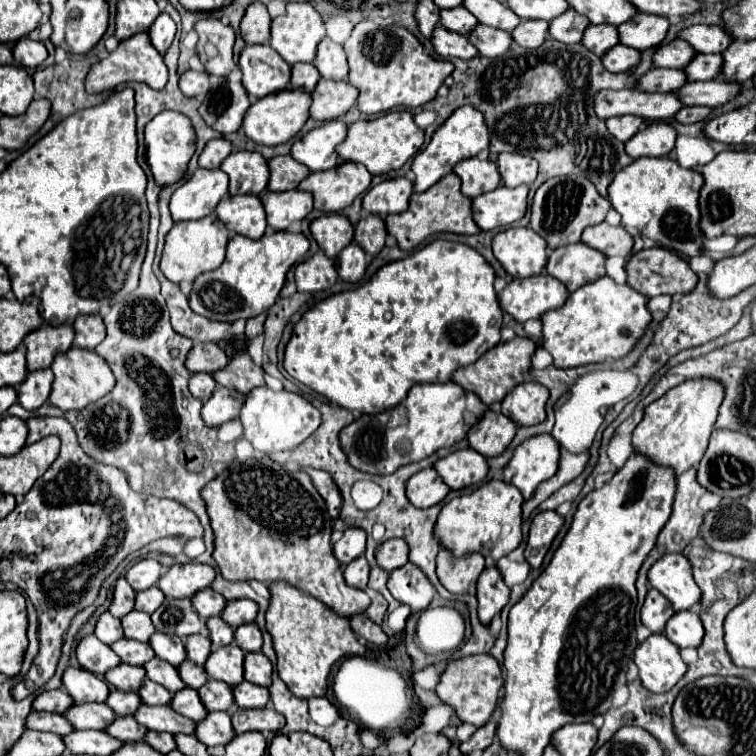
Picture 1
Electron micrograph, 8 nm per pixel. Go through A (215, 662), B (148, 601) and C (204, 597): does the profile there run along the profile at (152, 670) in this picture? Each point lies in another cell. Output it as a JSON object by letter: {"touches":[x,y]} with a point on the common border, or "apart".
{"A":"apart","B":"apart","C":"apart"}

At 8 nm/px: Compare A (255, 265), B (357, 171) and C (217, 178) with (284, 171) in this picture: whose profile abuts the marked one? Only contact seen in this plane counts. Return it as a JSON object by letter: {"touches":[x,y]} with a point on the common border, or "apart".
{"A":"apart","B":{"touches":[303,179]},"C":"apart"}

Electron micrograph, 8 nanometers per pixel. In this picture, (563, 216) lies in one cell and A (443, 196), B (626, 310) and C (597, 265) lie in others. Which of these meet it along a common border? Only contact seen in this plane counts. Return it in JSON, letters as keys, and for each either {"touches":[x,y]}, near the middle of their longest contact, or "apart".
{"A":"apart","B":"apart","C":{"touches":[565,244]}}

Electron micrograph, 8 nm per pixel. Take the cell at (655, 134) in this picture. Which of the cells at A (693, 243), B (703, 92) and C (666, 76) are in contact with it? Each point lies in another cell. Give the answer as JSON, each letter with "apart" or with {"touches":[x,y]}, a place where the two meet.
{"A":{"touches":[650,156]},"B":"apart","C":"apart"}

